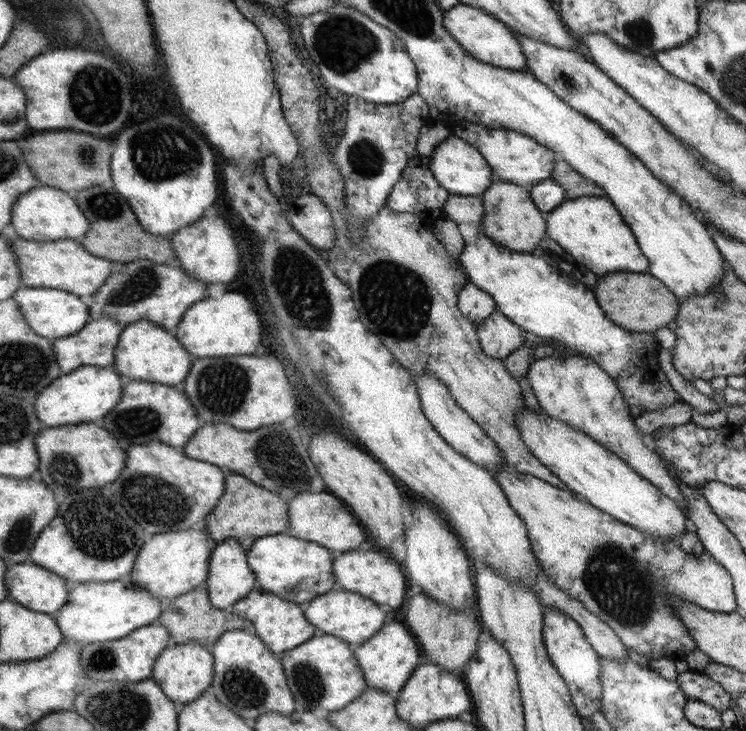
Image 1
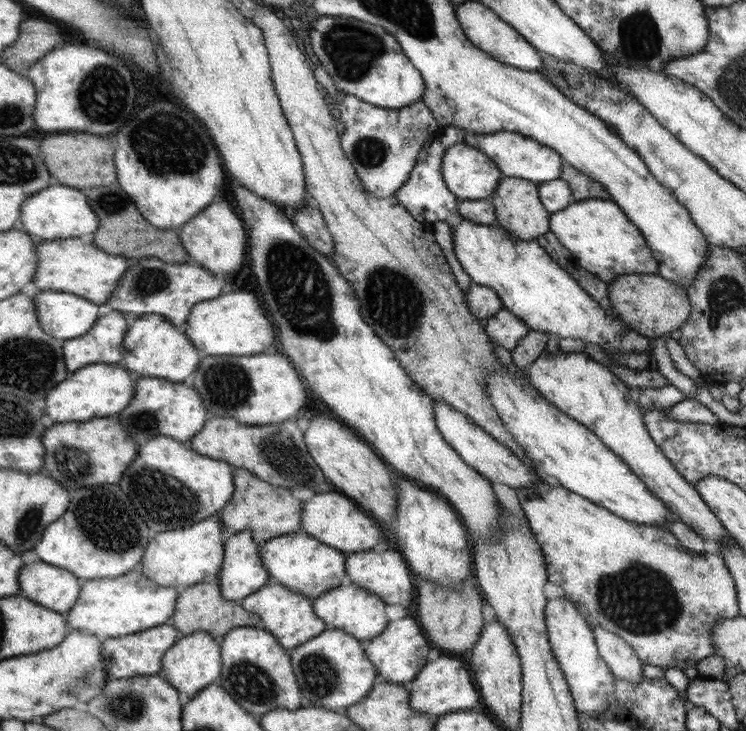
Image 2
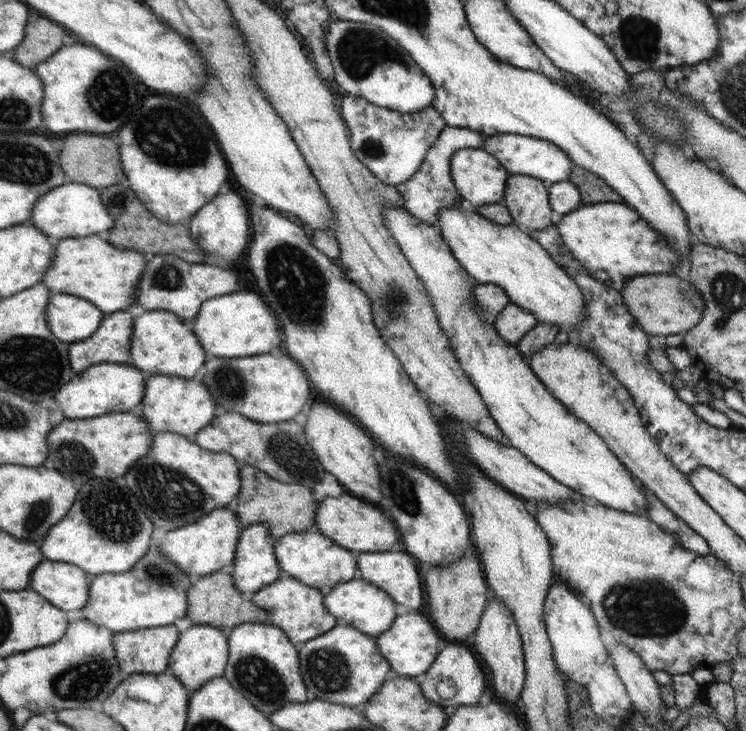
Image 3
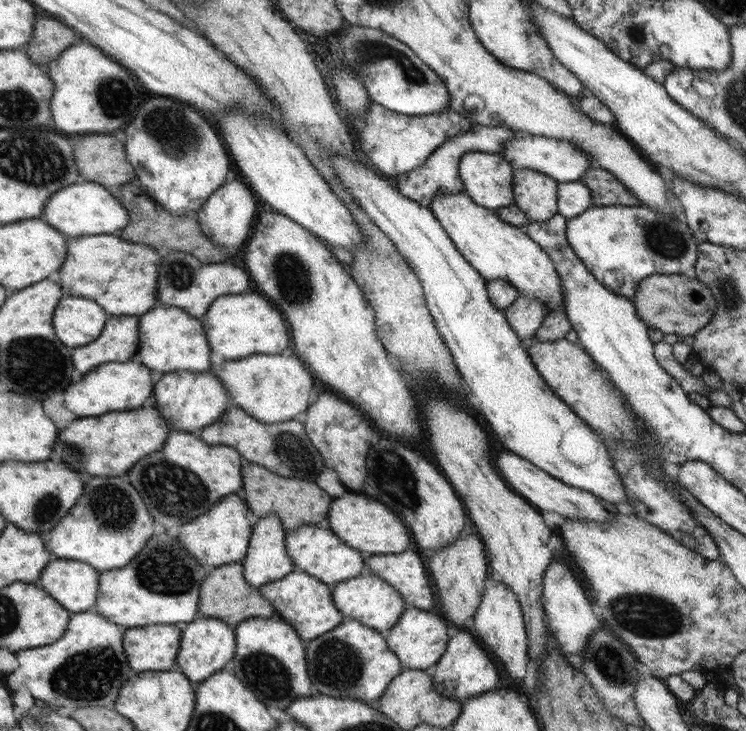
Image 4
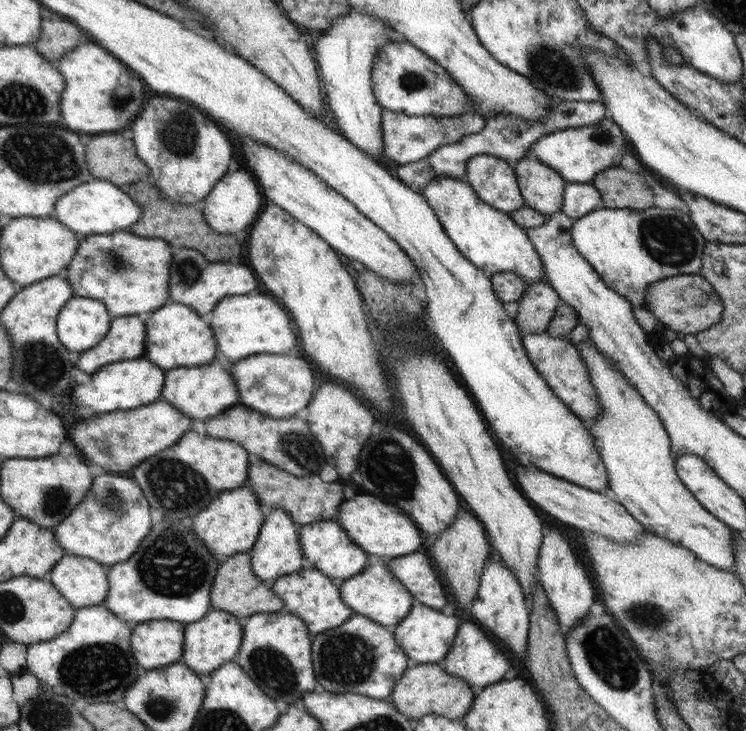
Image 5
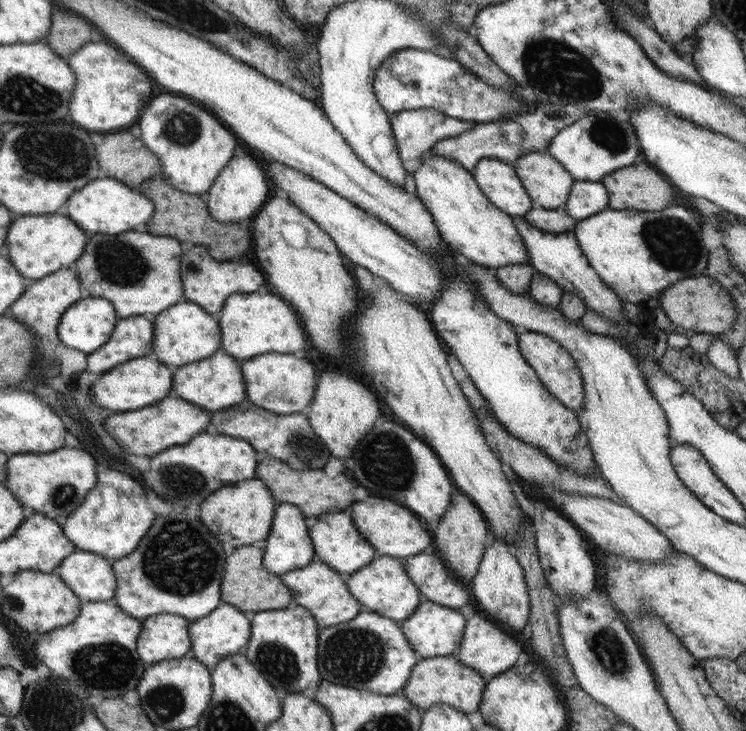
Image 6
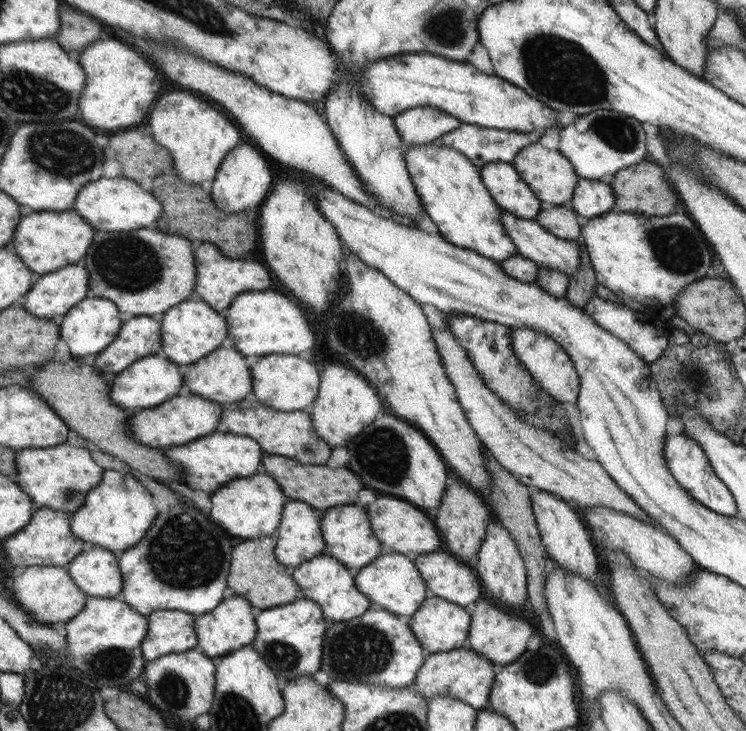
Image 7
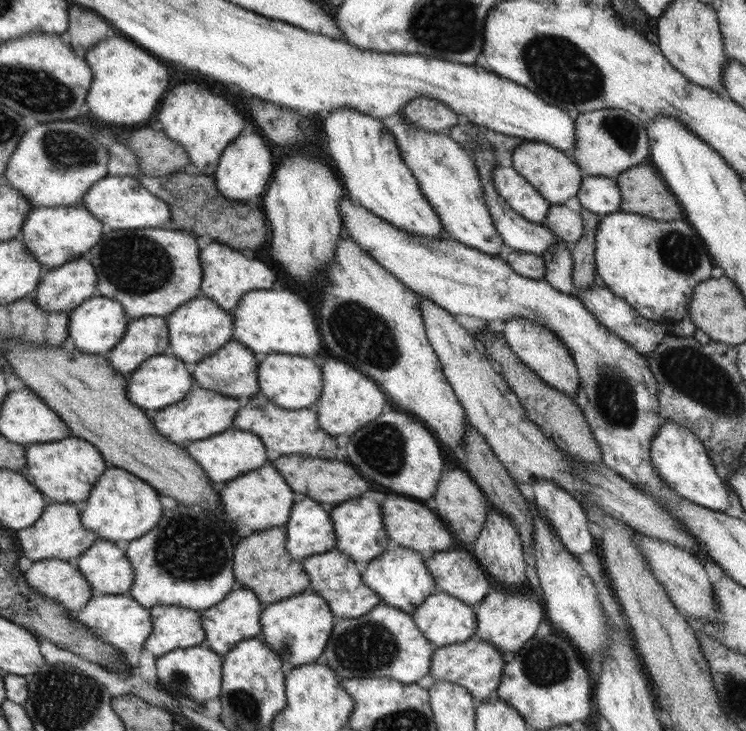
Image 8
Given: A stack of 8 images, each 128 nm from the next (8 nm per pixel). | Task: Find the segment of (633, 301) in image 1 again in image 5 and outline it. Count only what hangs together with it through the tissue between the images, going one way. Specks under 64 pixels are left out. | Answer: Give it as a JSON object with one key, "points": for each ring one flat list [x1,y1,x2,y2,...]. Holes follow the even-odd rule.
{"points":[[676,275,652,284,648,288,643,305,664,329,675,330,679,335,696,334,716,324,725,312,725,304,719,293,713,290,705,277,700,275]]}

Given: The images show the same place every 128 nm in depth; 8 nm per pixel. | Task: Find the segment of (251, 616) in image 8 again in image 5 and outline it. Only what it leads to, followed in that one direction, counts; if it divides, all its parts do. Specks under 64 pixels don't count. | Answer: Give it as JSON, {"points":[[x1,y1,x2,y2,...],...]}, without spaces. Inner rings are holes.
{"points":[[214,609,204,619,187,623,184,632,185,650,181,662,188,664,198,676,207,679,213,671,240,654,244,634,242,622,233,613]]}

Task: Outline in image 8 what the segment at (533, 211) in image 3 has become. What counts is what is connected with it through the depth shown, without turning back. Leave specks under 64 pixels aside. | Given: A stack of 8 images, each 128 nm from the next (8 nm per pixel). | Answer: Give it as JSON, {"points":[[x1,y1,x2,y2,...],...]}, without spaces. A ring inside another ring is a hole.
{"points":[[524,141,513,150,513,166,549,203,564,205,575,199,583,179,580,167,570,160,570,154,540,141]]}

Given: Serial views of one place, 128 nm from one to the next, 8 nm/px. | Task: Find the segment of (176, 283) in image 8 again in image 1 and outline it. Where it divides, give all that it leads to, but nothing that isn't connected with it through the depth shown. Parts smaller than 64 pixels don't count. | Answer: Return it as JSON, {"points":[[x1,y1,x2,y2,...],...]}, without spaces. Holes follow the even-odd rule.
{"points":[[17,237,13,240,13,252,20,263,24,286,63,290,87,300,100,290,114,269,112,261,94,256,80,242,70,239,38,242]]}

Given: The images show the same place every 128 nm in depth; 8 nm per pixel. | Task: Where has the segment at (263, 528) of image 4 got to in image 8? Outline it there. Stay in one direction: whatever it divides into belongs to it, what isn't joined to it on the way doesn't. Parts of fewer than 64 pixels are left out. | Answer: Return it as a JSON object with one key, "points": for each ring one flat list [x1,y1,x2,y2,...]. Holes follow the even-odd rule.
{"points":[[301,496,297,499,289,523,284,528,289,534,287,548,294,560,301,561,337,548,337,530,333,524,333,516,328,507,324,507,313,497]]}

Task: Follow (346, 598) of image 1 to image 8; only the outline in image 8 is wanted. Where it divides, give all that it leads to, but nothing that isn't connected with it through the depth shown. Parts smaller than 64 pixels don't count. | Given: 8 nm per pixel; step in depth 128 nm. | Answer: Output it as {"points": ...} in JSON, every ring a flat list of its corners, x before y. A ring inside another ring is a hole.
{"points":[[392,545,381,556,363,565,363,578,366,585,381,596,381,602,400,608,404,612,413,613,426,598,438,591,437,580,433,574,430,574,424,556,413,549]]}

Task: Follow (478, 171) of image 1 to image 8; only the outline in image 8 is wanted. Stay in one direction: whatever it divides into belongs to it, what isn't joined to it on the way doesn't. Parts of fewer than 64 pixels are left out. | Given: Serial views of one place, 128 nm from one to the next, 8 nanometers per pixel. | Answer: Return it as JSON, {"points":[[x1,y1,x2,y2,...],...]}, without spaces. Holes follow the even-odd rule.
{"points":[[498,167,494,172,493,185,499,195,526,220,543,224,552,206,532,184,514,168]]}

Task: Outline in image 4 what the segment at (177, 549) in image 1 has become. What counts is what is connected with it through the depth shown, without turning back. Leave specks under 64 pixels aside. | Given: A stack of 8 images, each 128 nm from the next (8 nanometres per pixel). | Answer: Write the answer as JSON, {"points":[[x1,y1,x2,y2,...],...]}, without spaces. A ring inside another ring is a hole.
{"points":[[241,493,224,496,208,512,198,516,190,524,184,524,178,542,182,542,186,553,190,553,190,556,194,557,198,564,210,572,213,568,238,563,246,559,255,520,253,512,245,503]]}

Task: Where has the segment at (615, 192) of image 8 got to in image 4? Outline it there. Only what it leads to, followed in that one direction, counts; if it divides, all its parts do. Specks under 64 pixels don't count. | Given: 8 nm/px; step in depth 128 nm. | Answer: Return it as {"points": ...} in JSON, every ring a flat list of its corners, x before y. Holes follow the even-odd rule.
{"points":[[582,180,558,184,557,208,562,216,573,219,592,206,592,192]]}

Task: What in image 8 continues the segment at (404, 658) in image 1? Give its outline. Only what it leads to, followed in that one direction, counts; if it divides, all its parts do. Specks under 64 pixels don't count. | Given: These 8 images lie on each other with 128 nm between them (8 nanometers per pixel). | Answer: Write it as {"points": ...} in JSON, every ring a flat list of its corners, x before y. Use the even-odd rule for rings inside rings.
{"points":[[434,592,411,615,437,648,466,643,476,634,478,620,471,605,446,592]]}

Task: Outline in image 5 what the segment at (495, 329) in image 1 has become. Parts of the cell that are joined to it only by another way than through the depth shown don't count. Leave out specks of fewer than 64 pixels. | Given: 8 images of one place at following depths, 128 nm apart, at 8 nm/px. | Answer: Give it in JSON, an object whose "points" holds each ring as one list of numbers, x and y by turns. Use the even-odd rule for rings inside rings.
{"points":[[546,279,529,284,519,300,520,311,514,318,522,335,544,333,560,304,557,289]]}

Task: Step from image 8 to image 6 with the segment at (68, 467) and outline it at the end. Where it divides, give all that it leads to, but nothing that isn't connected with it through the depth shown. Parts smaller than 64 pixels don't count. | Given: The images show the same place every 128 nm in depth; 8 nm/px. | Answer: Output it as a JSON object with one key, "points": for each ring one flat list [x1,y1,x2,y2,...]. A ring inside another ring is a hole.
{"points":[[71,445,44,454,13,454,8,457,8,478,4,483,9,491,21,501,26,511,41,513,61,525,81,507,85,496,97,486,97,467,100,462,84,448,80,450]]}

